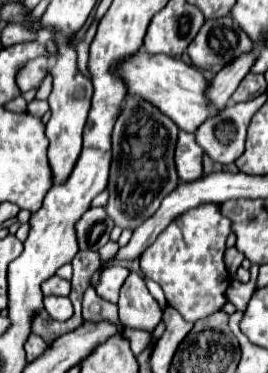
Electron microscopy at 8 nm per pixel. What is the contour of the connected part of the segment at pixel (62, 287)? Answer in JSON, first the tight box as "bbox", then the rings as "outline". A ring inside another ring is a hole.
{"bbox":[42,275,70,297],"outline":[[[54,275],[54,277],[50,277],[48,281],[42,283],[42,291],[44,291],[44,295],[62,295],[62,297],[68,297],[70,281]]]}

